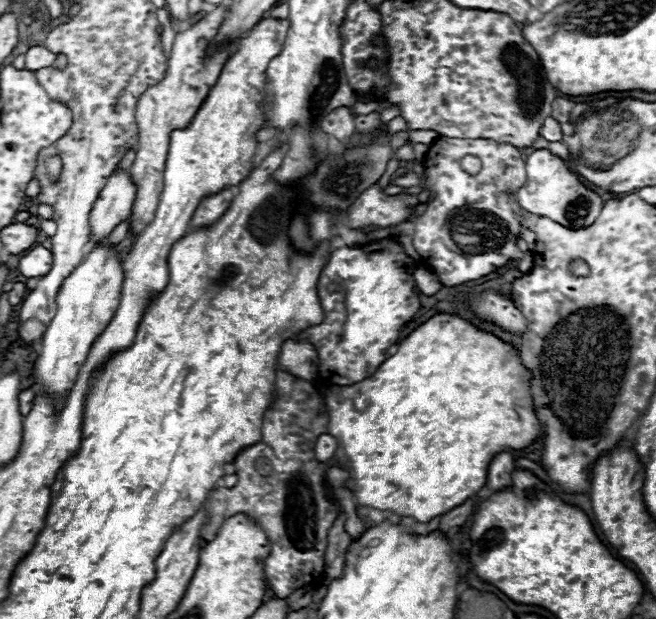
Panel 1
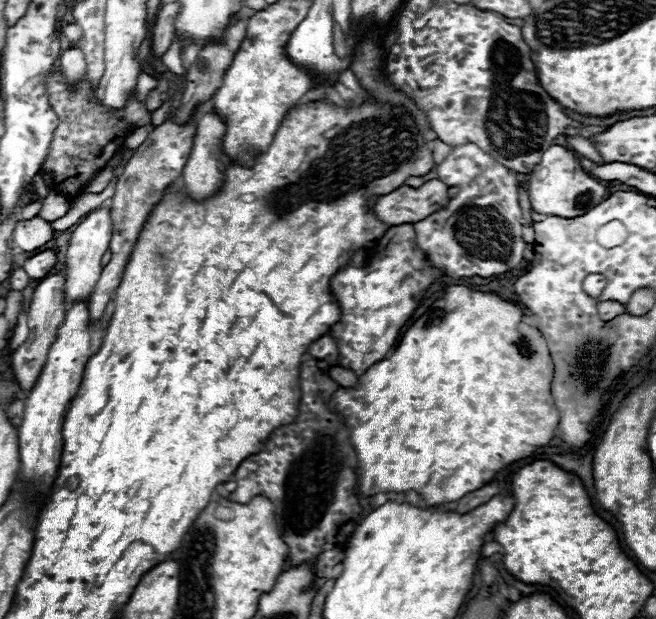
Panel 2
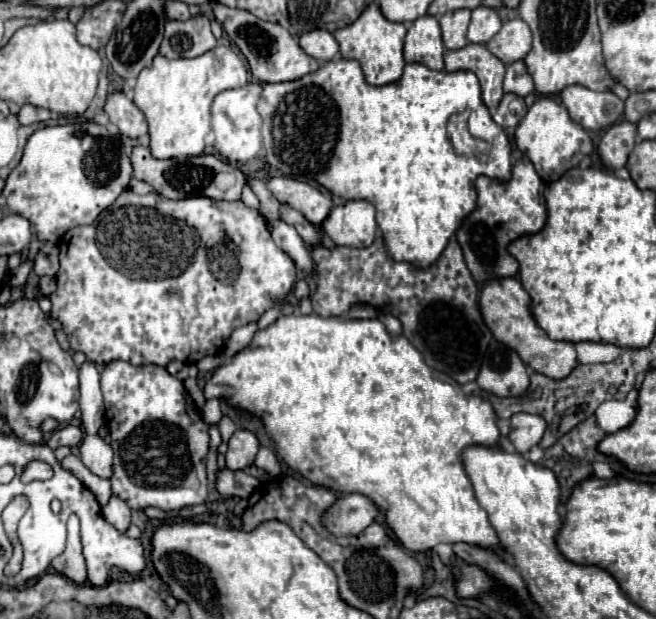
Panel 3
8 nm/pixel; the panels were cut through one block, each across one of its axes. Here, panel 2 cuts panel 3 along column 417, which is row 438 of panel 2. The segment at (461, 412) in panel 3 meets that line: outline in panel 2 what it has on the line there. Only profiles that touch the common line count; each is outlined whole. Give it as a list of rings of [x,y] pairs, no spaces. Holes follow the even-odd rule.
[[[450,286],[444,294],[444,298],[436,300],[428,312],[418,318],[400,344],[396,346],[394,354],[386,360],[376,362],[366,374],[358,378],[358,382],[350,388],[340,388],[330,398],[330,410],[340,412],[346,420],[346,426],[350,426],[350,440],[358,456],[360,466],[360,478],[358,478],[358,490],[362,496],[374,496],[378,492],[410,492],[414,490],[420,494],[426,502],[426,506],[438,506],[446,502],[456,502],[464,494],[474,492],[482,486],[486,486],[498,470],[508,466],[514,460],[530,456],[538,446],[546,446],[554,438],[554,430],[558,426],[558,412],[552,400],[550,392],[552,382],[552,358],[546,346],[544,336],[534,328],[528,326],[522,320],[522,308],[514,302],[506,302],[498,298],[496,294],[484,294],[484,292],[472,292],[466,286]]]

